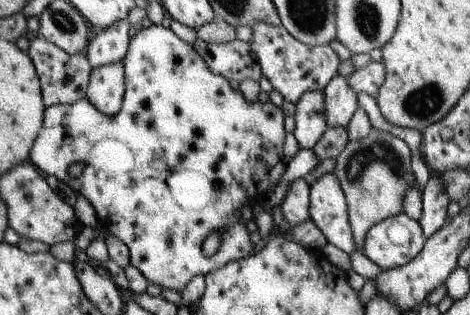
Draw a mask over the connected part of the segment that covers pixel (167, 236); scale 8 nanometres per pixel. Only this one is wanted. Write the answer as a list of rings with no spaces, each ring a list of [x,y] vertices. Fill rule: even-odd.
[[[138,24],[136,33],[128,40],[122,65],[124,93],[117,114],[109,116],[99,112],[86,97],[71,104],[63,103],[44,107],[42,125],[31,145],[28,162],[31,162],[43,175],[55,177],[69,186],[74,193],[81,194],[85,200],[88,200],[96,212],[97,226],[105,234],[114,235],[125,244],[128,248],[130,264],[141,272],[147,283],[157,284],[162,289],[182,291],[193,276],[197,274],[205,276],[209,271],[220,269],[228,262],[245,258],[251,252],[252,244],[245,228],[247,219],[242,222],[238,211],[250,201],[256,203],[265,200],[265,196],[271,194],[271,190],[275,188],[275,184],[285,172],[287,159],[281,150],[285,134],[284,115],[281,113],[281,107],[273,105],[265,97],[259,97],[249,103],[245,102],[239,90],[234,91],[229,87],[228,80],[224,76],[213,74],[207,68],[204,60],[191,45],[177,38],[170,29],[162,25]],[[211,233],[217,233],[220,236],[220,245],[216,251],[206,253],[202,250],[202,242]]]

